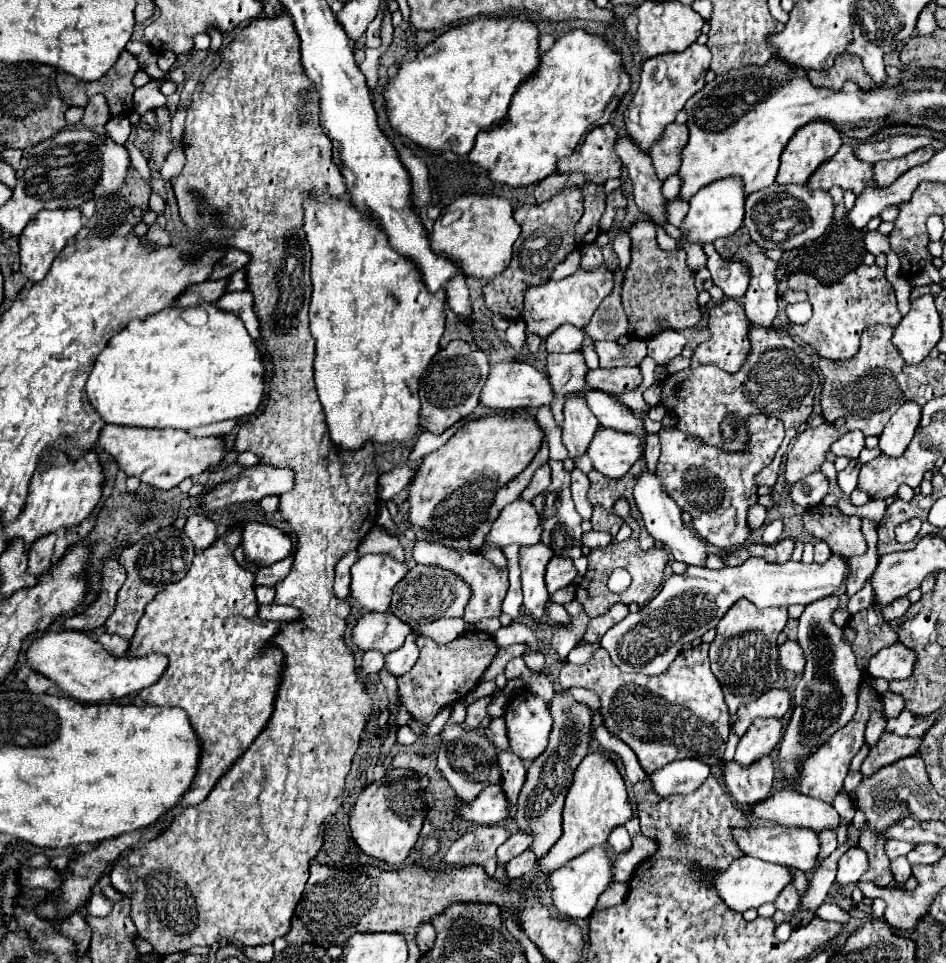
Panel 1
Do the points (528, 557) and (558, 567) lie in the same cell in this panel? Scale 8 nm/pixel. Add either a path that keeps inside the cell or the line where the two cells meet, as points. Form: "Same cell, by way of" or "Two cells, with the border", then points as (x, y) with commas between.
Two cells, with the border (550, 595), (545, 584), (545, 574), (547, 564), (549, 563), (549, 560), (551, 560), (551, 558), (554, 558), (554, 556)

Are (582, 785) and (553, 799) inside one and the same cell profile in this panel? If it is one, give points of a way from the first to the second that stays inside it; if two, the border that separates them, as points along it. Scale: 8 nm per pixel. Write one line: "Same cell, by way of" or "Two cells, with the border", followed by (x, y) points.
Two cells, with the border (538, 859), (544, 858), (562, 836), (562, 811), (565, 798), (571, 787), (577, 766), (588, 755)

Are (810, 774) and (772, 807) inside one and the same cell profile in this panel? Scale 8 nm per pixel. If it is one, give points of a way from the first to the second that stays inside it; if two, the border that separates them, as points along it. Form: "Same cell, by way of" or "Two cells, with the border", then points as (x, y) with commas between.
Two cells, with the border (794, 788), (798, 793), (808, 794), (813, 798), (832, 804)

